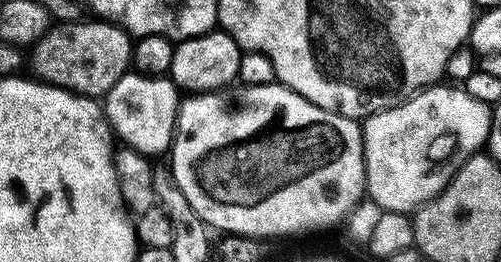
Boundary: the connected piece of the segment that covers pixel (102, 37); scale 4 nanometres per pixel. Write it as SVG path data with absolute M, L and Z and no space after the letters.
M86 18L79 23L59 23L33 45L37 79L67 92L91 98L105 97L132 68L134 44L125 28L101 18Z

